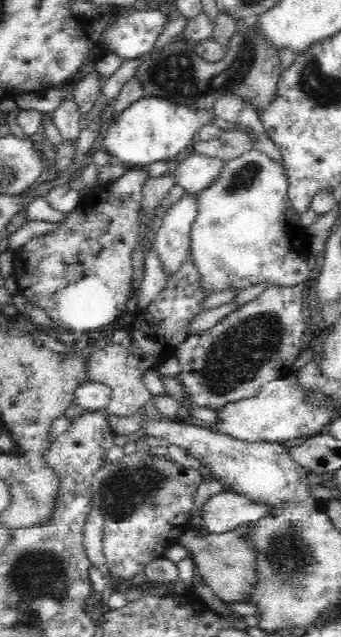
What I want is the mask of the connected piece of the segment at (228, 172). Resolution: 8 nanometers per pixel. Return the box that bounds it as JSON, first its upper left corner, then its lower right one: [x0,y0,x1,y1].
[190,149,312,290]

